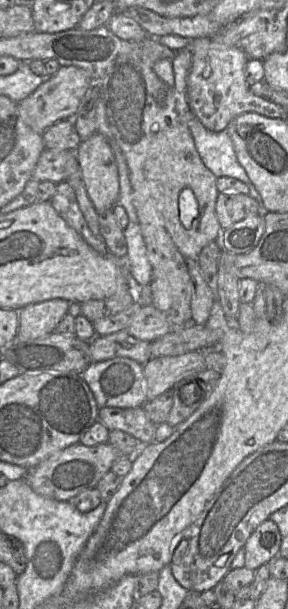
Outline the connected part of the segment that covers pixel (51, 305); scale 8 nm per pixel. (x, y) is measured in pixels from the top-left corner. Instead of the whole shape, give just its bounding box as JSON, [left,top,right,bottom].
[18,299,69,340]

